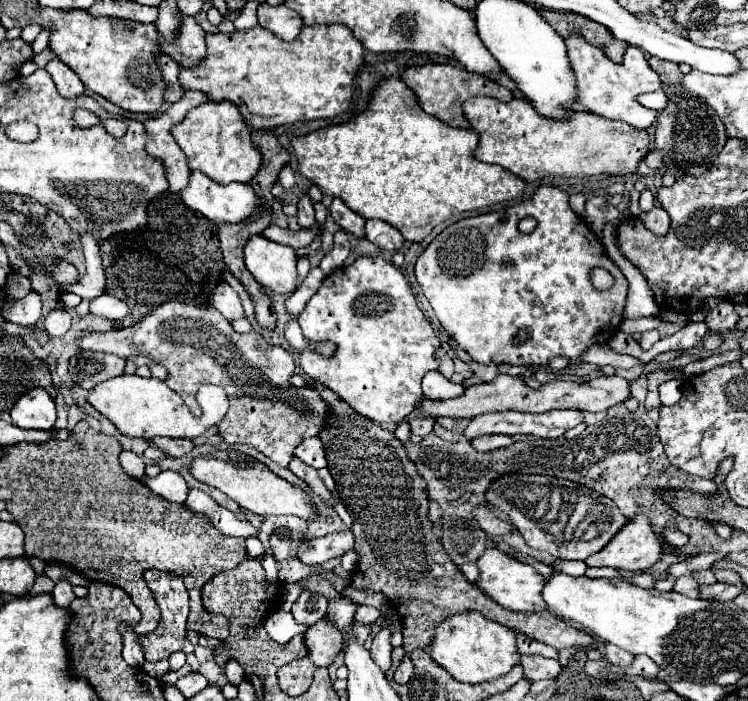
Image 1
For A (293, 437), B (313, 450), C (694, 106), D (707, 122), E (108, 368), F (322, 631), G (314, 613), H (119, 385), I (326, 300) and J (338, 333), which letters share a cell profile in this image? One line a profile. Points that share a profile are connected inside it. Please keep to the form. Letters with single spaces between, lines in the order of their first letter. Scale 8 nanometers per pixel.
A
B
C D
E
F
G
H
I J

